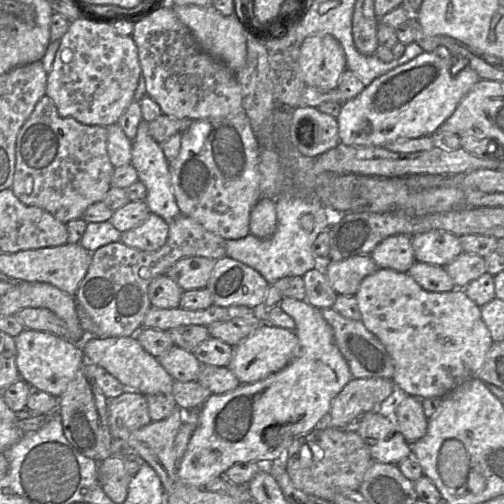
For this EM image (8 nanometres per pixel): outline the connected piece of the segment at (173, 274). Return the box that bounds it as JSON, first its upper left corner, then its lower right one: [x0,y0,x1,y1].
[165,256,215,291]

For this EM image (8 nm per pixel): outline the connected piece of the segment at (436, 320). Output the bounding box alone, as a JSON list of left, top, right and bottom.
[355,268,494,400]

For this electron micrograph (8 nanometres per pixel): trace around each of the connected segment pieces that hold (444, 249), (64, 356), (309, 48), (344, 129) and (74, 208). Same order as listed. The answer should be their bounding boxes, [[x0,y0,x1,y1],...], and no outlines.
[[411,230,463,267],[15,329,85,398],[299,35,347,90],[336,51,479,147],[11,95,114,224]]

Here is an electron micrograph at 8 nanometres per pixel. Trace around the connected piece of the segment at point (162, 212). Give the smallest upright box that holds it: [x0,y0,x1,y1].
[131,120,181,223]

